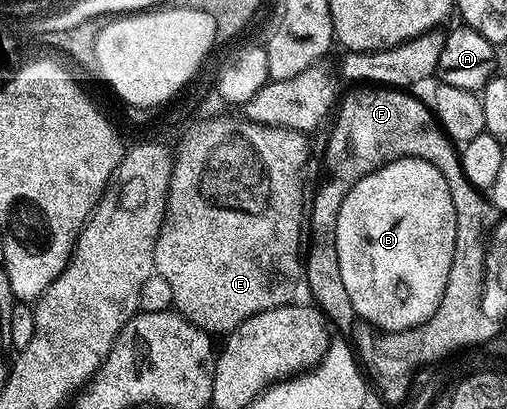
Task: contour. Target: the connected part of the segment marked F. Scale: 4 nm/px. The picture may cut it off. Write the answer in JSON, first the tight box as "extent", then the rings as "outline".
{"extent":[303,84,467,336],"outline":[[[361,84],[356,88],[349,88],[346,94],[344,91],[335,110],[337,127],[330,132],[329,143],[325,146],[325,179],[318,184],[317,191],[311,194],[311,201],[307,206],[307,245],[303,250],[303,282],[307,290],[309,286],[309,294],[313,297],[310,298],[312,305],[325,315],[335,330],[335,325],[337,325],[337,330],[341,333],[338,335],[341,336],[348,336],[359,322],[355,308],[351,304],[351,296],[347,296],[347,288],[343,288],[343,275],[339,272],[339,252],[337,251],[339,208],[343,208],[343,200],[347,200],[347,192],[351,192],[351,188],[355,188],[355,184],[359,184],[363,176],[375,172],[380,166],[386,166],[404,158],[427,160],[427,164],[439,168],[439,172],[443,172],[443,180],[453,182],[453,186],[465,186],[467,180],[461,167],[458,147],[445,135],[432,109],[426,103],[424,106],[413,94],[416,93],[406,92],[401,88]]]}

